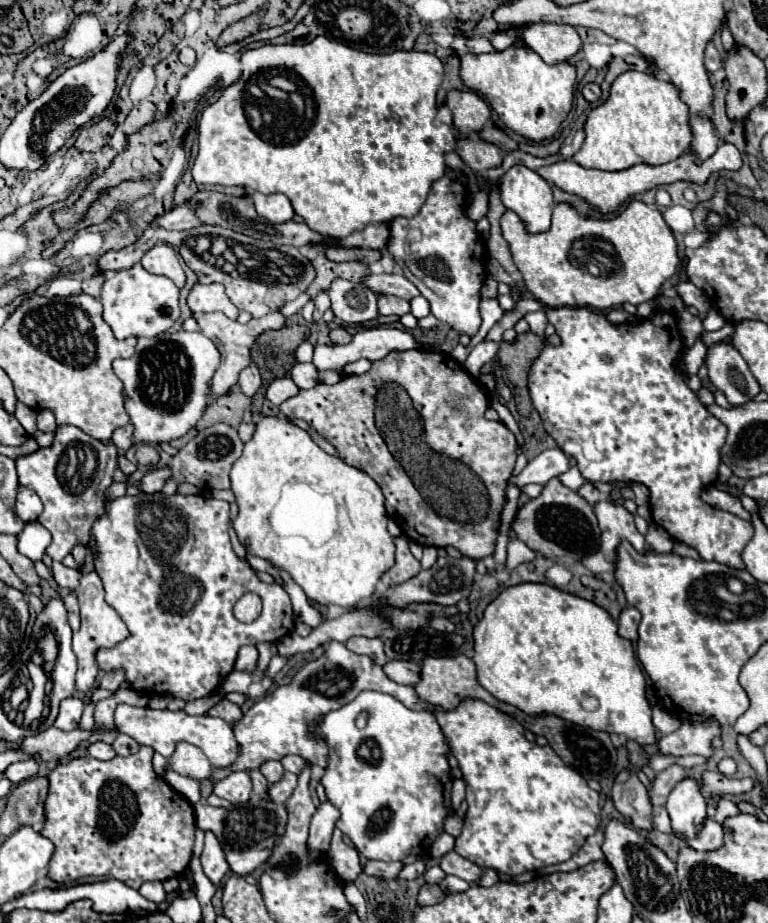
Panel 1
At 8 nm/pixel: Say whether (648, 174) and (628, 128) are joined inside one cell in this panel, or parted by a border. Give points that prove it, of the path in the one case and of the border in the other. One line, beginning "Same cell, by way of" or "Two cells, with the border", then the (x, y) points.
Two cells, with the border (586, 167), (603, 169), (604, 171), (617, 171), (627, 169), (629, 166), (641, 162), (661, 165), (677, 159), (682, 153), (691, 148)

